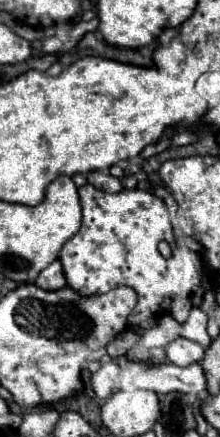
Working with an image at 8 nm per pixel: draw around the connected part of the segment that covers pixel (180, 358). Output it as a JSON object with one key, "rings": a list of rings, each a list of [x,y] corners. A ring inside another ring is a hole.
{"rings":[[[176,337],[166,345],[166,355],[174,365],[186,367],[190,363],[196,363],[204,357],[204,347],[196,341],[190,341],[186,337]]]}

